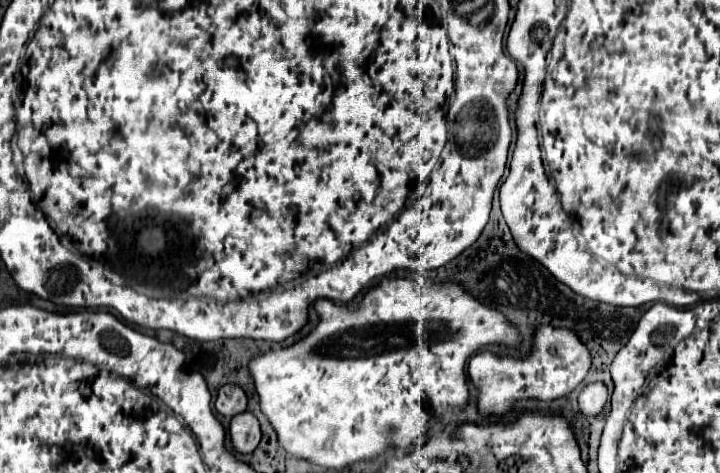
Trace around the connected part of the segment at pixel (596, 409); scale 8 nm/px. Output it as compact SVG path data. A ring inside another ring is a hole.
M596 382L596 384L590 384L582 390L578 402L580 402L580 412L584 416L598 416L602 414L604 410L604 404L606 404L606 398L608 398L608 390L602 382Z

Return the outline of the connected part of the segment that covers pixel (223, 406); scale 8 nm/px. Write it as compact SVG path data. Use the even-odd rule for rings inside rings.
M226 384L218 390L218 398L216 398L216 410L226 416L232 418L236 414L246 412L246 394L240 386L234 384Z

